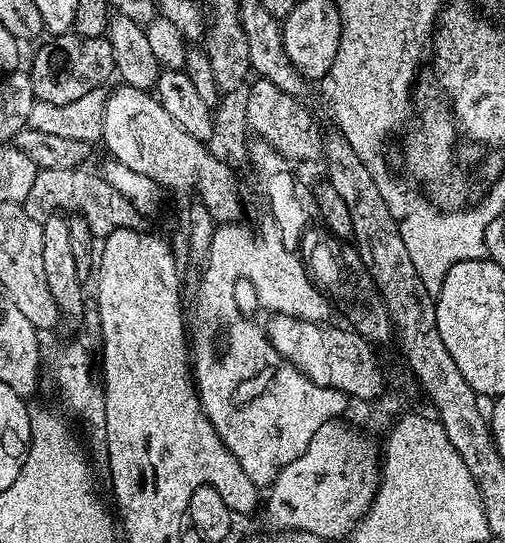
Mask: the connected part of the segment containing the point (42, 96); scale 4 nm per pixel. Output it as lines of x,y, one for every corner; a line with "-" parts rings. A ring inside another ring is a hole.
72,31
58,33
48,38
46,45
36,46
33,66
27,69
33,84
33,96
43,103
72,103
89,91
102,88
105,80
116,74
115,51
108,36
84,37

